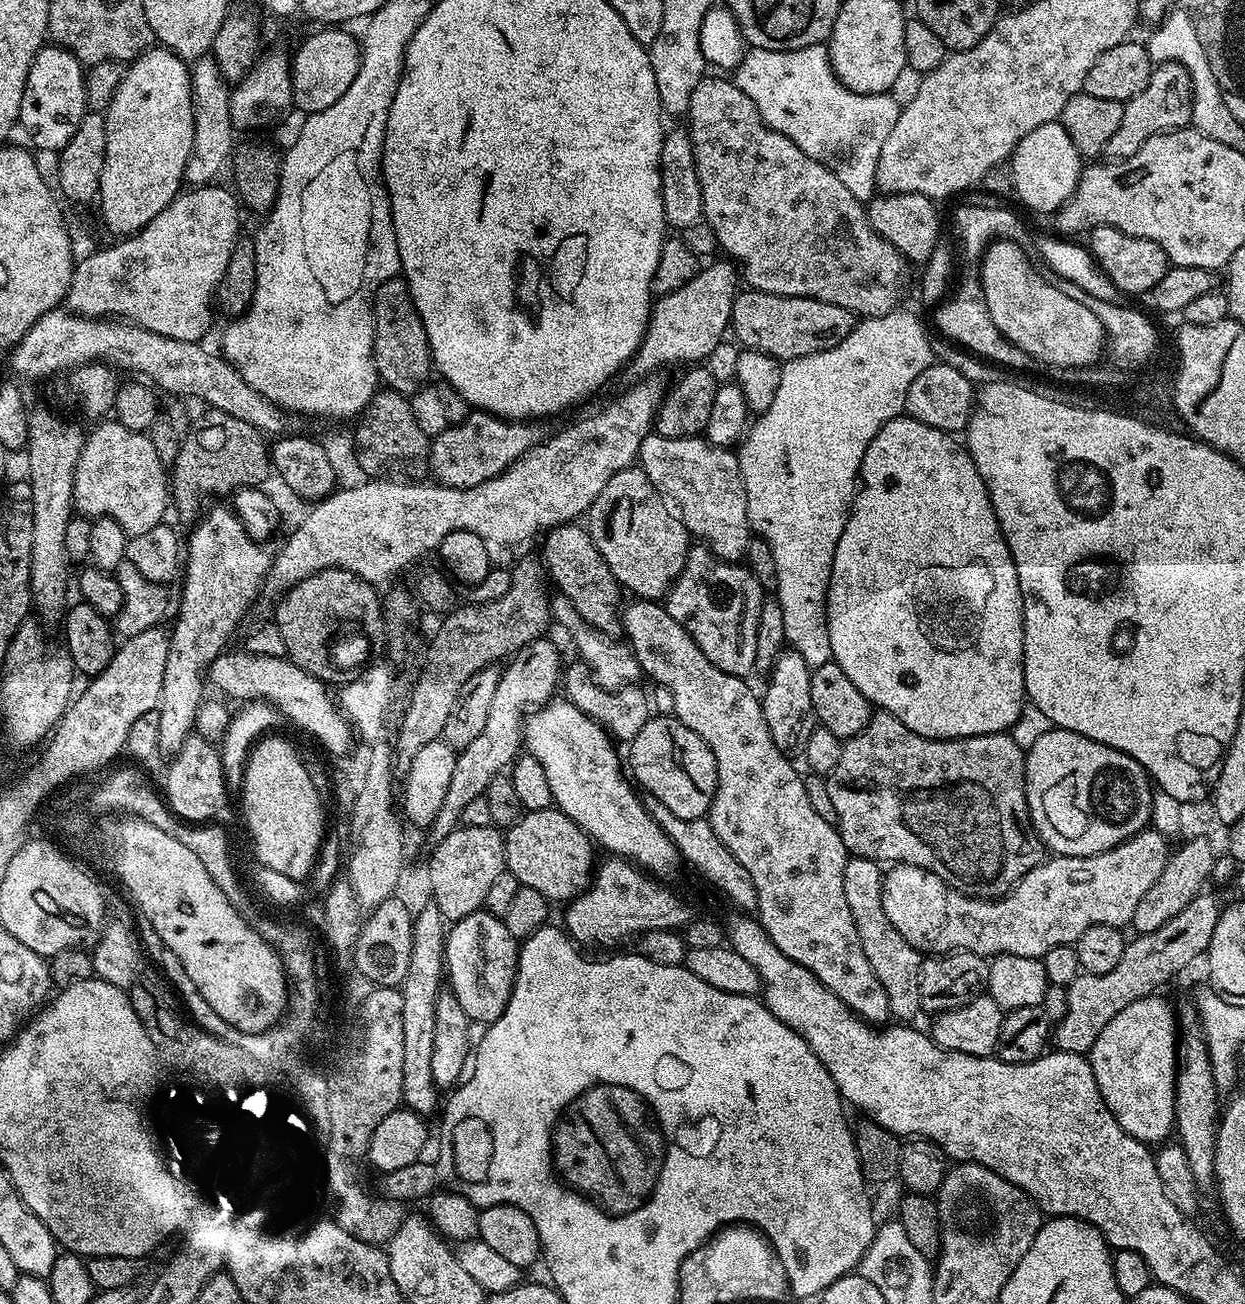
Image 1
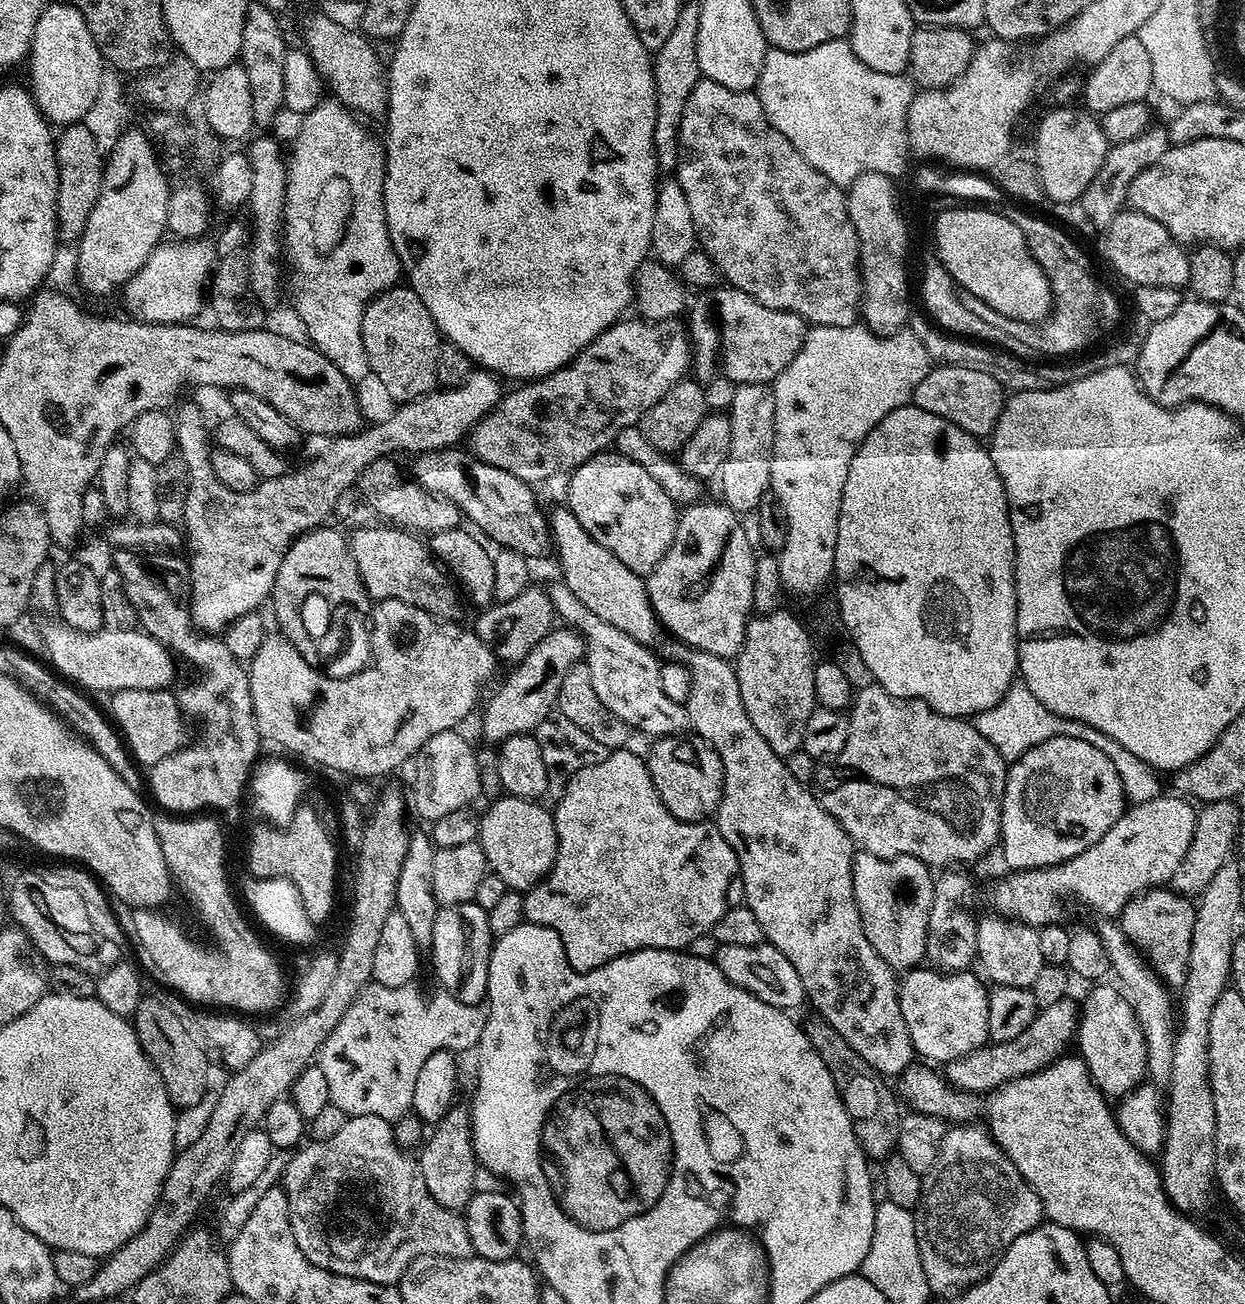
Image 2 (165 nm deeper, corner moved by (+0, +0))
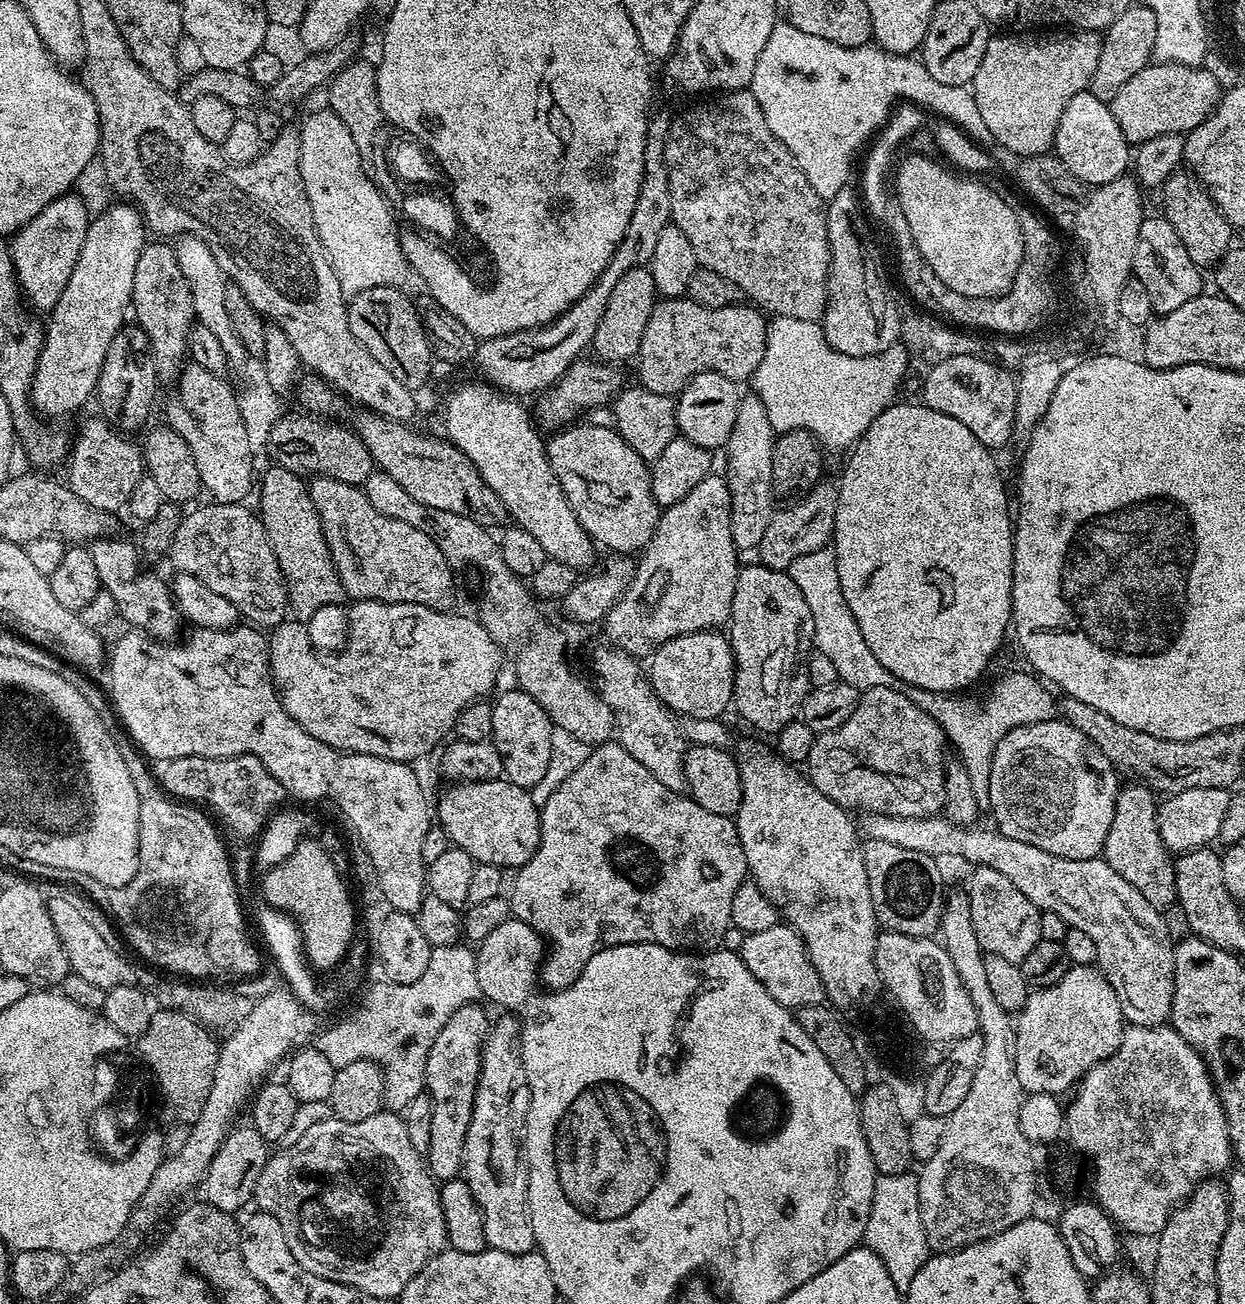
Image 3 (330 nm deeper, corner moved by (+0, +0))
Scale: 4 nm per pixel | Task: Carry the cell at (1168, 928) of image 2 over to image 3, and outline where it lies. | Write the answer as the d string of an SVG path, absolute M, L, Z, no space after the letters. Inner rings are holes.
M1131 782L1116 793L1114 806L1114 822L1110 822L1110 834L1106 834L1102 858L1115 873L1130 882L1139 894L1142 894L1151 906L1167 910L1176 904L1176 887L1174 886L1173 853L1162 842L1156 810L1157 797L1151 788L1139 782ZM1156 799L1156 800L1155 800Z

